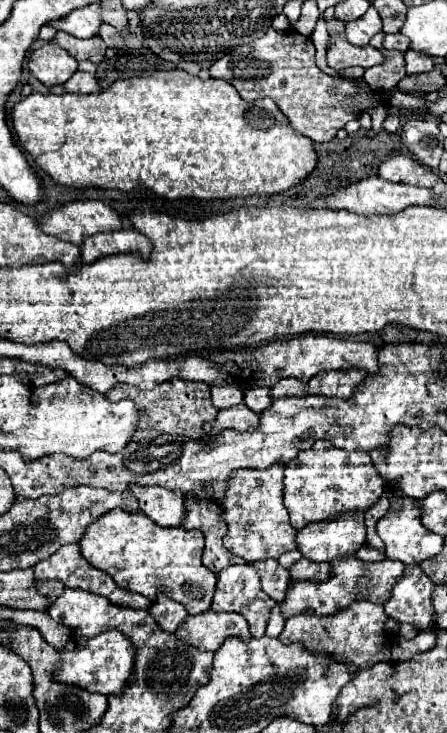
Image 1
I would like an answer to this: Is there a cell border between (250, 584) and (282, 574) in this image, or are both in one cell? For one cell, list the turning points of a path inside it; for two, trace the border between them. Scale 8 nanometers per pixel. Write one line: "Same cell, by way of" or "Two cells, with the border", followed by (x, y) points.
Two cells, with the border (249, 563), (251, 568), (256, 570), (257, 574), (261, 577), (262, 591), (275, 602)

